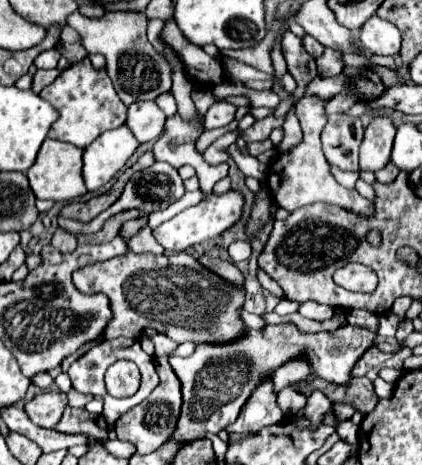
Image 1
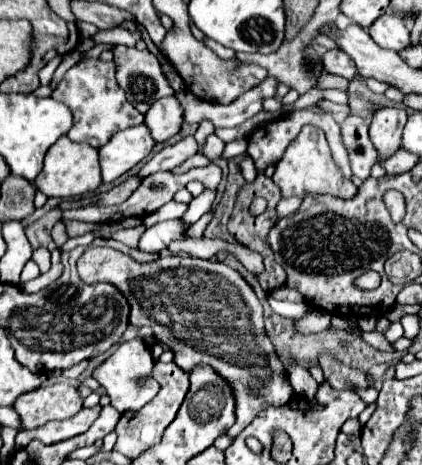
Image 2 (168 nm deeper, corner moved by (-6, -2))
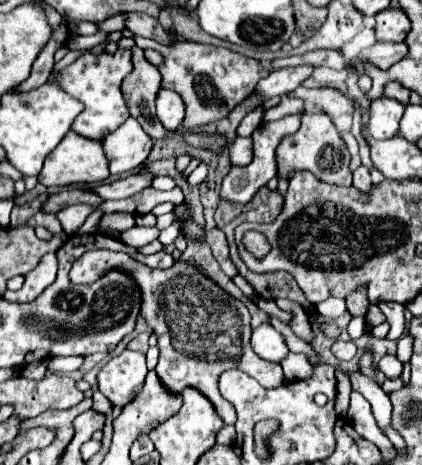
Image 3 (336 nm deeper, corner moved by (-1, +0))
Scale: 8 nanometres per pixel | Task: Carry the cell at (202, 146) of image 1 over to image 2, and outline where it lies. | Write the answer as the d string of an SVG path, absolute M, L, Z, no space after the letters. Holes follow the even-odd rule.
M197 152L195 156L191 156L189 160L185 160L181 166L177 166L175 170L171 170L173 174L185 174L187 170L191 170L191 168L197 168L197 166L207 166L209 164L209 160L201 154L201 152Z

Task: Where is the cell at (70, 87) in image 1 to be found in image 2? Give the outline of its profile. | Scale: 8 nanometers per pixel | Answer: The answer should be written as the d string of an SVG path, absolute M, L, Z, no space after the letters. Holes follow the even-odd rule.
M81 60L73 68L65 72L59 86L53 92L53 98L59 102L65 102L73 110L73 128L69 130L69 138L73 142L85 142L93 148L101 148L109 142L109 138L115 132L121 132L129 126L143 124L143 116L127 102L123 90L117 84L115 78L115 62L103 62L103 60Z

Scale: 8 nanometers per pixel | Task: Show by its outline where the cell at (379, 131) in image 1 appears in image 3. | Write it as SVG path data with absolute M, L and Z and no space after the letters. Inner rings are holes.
M376 98L370 104L370 114L364 124L364 132L372 138L394 138L398 134L398 124L404 114L404 106L392 98Z

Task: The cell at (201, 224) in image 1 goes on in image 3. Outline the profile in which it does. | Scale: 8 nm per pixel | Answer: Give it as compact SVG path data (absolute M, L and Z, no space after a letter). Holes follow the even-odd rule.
M132 226L130 230L122 232L122 242L128 244L128 246L134 246L134 248L142 248L150 242L154 242L158 238L160 230L156 226L148 228L148 226Z

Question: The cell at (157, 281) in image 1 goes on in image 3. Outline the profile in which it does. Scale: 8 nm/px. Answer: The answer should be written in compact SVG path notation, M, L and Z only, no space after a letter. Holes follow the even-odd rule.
M90 250L74 262L70 280L74 284L92 284L98 280L98 276L104 276L110 270L126 272L142 290L140 316L158 336L160 362L156 370L168 390L182 392L186 386L194 386L212 400L216 412L226 424L236 424L234 406L218 392L218 378L222 372L238 368L242 372L248 372L258 380L258 384L268 389L278 388L286 382L280 364L262 360L250 348L252 316L248 308L240 300L230 296L224 288L220 288L210 276L206 276L206 272L198 264L176 260L172 268L154 270L124 252ZM198 318L202 318L200 324Z

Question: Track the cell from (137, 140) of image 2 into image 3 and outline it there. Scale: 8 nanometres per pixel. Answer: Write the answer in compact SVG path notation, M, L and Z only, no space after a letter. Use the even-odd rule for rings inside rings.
M130 118L102 140L102 148L108 158L110 174L120 176L134 170L148 158L152 150L152 138L134 118Z

